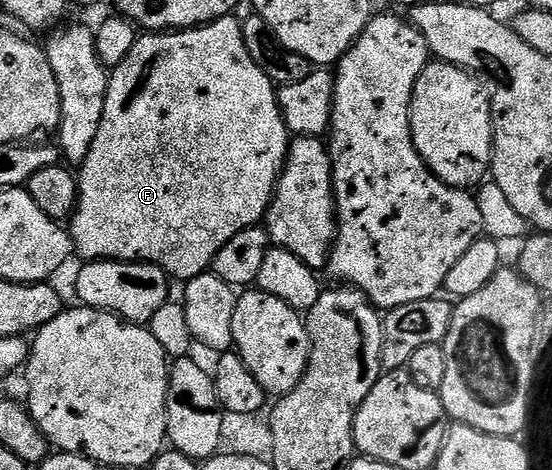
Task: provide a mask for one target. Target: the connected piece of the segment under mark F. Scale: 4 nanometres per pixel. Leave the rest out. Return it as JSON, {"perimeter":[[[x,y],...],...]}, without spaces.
{"perimeter":[[[229,16],[227,18],[215,18],[214,21],[207,22],[204,26],[193,26],[191,30],[141,33],[139,37],[137,37],[134,48],[130,48],[130,56],[126,56],[122,60],[122,64],[118,64],[111,71],[108,80],[108,91],[106,92],[106,112],[102,112],[102,124],[98,124],[98,136],[94,136],[94,144],[90,144],[90,152],[86,156],[84,165],[79,167],[76,209],[73,210],[70,219],[72,245],[75,253],[77,255],[81,254],[81,259],[107,260],[110,262],[148,262],[152,266],[162,268],[169,279],[176,281],[177,278],[180,284],[187,284],[191,278],[198,277],[199,274],[205,273],[205,271],[211,267],[214,256],[220,251],[222,244],[226,244],[226,240],[234,240],[234,236],[238,236],[238,232],[242,232],[246,228],[257,225],[257,223],[263,219],[264,215],[267,214],[268,205],[272,202],[272,193],[276,191],[276,182],[284,170],[285,160],[288,159],[290,131],[280,111],[280,99],[278,97],[277,87],[270,80],[270,76],[266,76],[266,72],[262,72],[262,68],[258,68],[258,64],[254,64],[254,59],[246,52],[246,40],[242,40],[242,28],[240,27],[240,23],[241,19],[239,17]]]}

